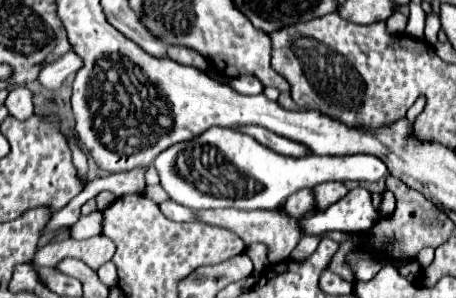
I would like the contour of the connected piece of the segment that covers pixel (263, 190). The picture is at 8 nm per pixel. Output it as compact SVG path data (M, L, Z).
M214 126L190 142L180 142L156 156L154 168L158 170L160 184L166 194L190 208L266 208L274 210L286 198L302 188L314 188L328 180L358 180L378 182L388 176L386 164L374 156L354 154L346 158L318 158L314 154L290 158L258 144L254 138L234 128Z

